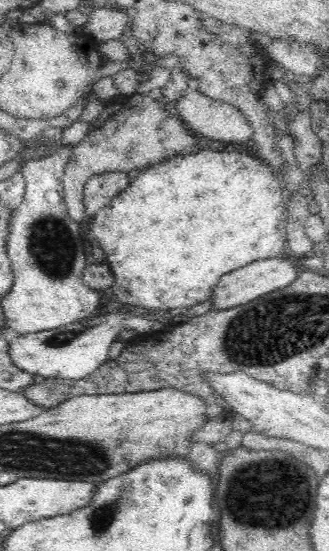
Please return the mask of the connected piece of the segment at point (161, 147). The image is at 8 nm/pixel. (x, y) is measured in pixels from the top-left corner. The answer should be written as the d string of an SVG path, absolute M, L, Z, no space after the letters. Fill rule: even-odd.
M148 94L124 99L122 109L114 115L108 115L103 128L100 115L100 119L98 117L89 127L88 135L73 147L72 159L64 167L63 194L70 217L78 223L86 219L82 193L88 179L108 172L135 174L146 168L146 165L162 163L166 157L172 157L176 153L188 153L186 149L196 149L200 140L200 137L194 137L194 134L194 131L185 127L173 109L167 109L158 99L150 98Z

